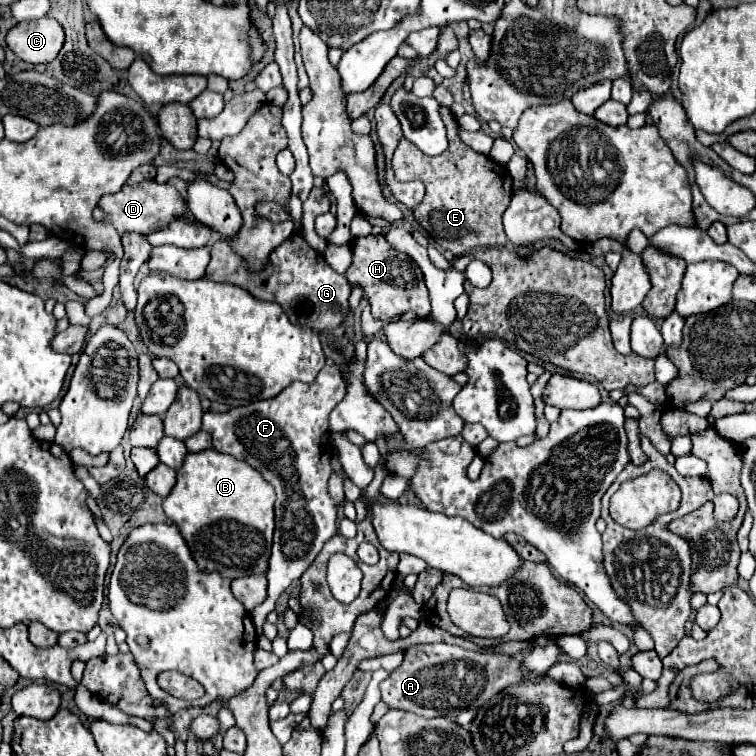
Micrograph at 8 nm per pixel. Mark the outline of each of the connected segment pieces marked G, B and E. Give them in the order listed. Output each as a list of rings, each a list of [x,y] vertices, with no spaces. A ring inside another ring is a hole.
[[[294,233],[288,241],[284,241],[280,247],[276,247],[270,255],[270,261],[264,271],[250,273],[246,271],[240,257],[228,247],[226,241],[216,241],[210,247],[210,265],[206,269],[206,279],[218,281],[218,283],[232,283],[242,289],[246,289],[250,295],[262,301],[278,303],[288,319],[294,325],[310,327],[316,331],[334,331],[346,323],[346,317],[350,311],[350,283],[344,275],[338,275],[332,271],[332,267],[324,261],[324,257],[308,245],[304,235]]]
[[[206,449],[202,453],[186,455],[184,465],[178,469],[178,481],[162,503],[166,517],[180,529],[186,545],[190,547],[198,569],[202,573],[218,571],[222,577],[234,579],[232,593],[246,607],[248,613],[256,605],[260,605],[268,595],[264,573],[268,571],[268,559],[272,549],[274,499],[276,495],[272,485],[262,477],[258,469],[250,467],[246,461],[234,459],[232,455],[218,453],[216,449]]]
[[[442,107],[440,115],[448,131],[450,147],[438,157],[428,157],[412,147],[408,139],[400,139],[400,145],[392,157],[394,175],[400,182],[420,179],[426,185],[426,195],[414,209],[414,217],[428,231],[438,249],[452,251],[456,257],[462,257],[478,247],[502,247],[506,245],[502,213],[512,199],[510,173],[504,165],[496,163],[488,155],[472,151],[460,141],[456,133],[456,119],[450,109]]]

